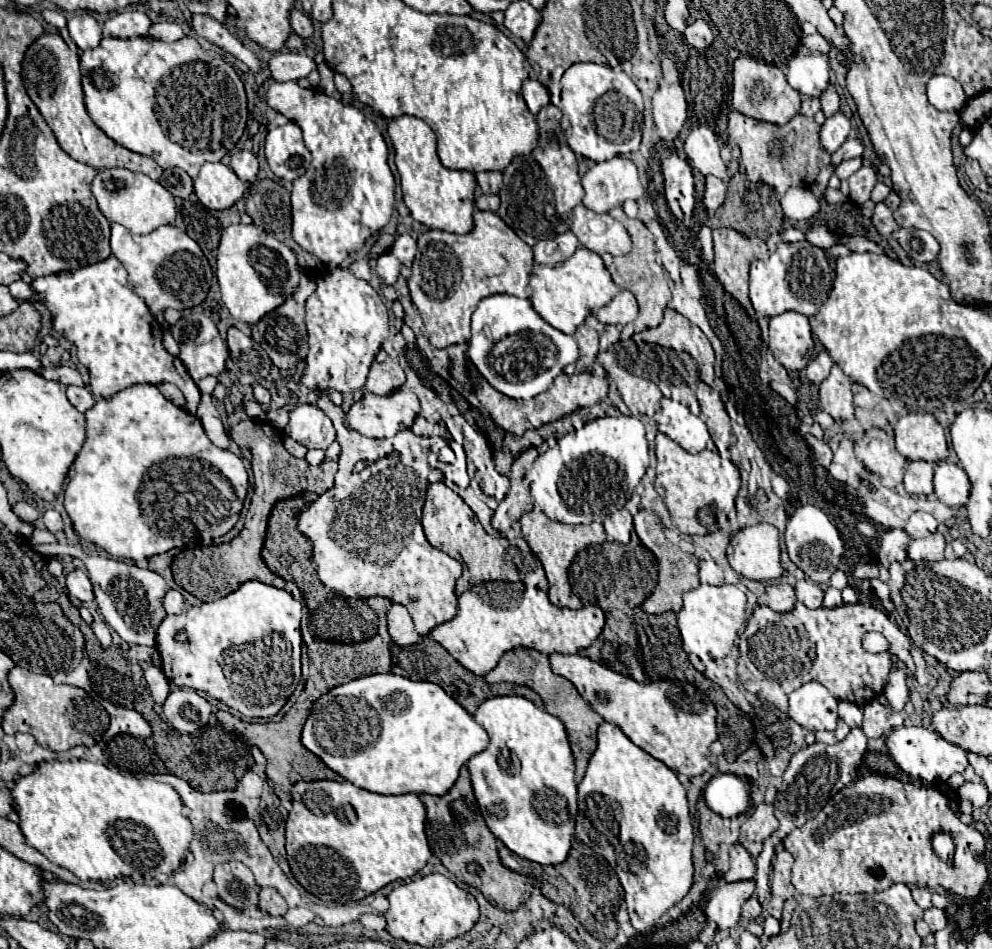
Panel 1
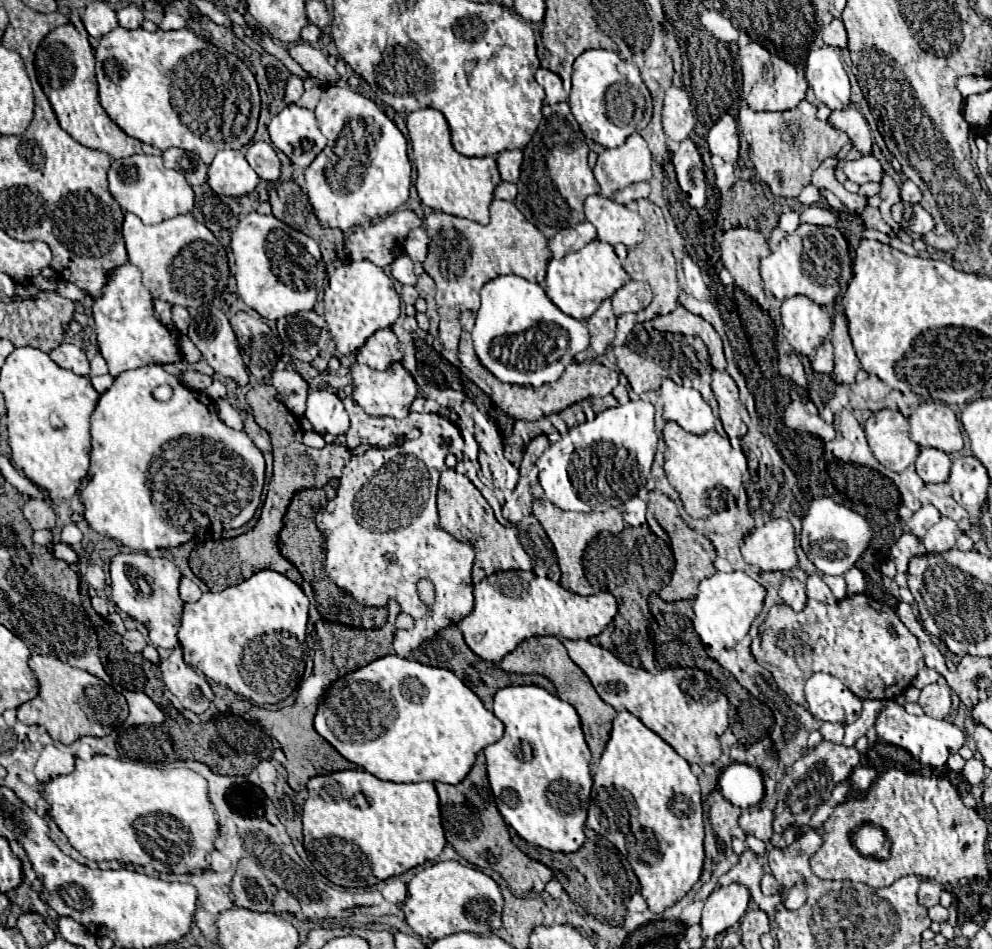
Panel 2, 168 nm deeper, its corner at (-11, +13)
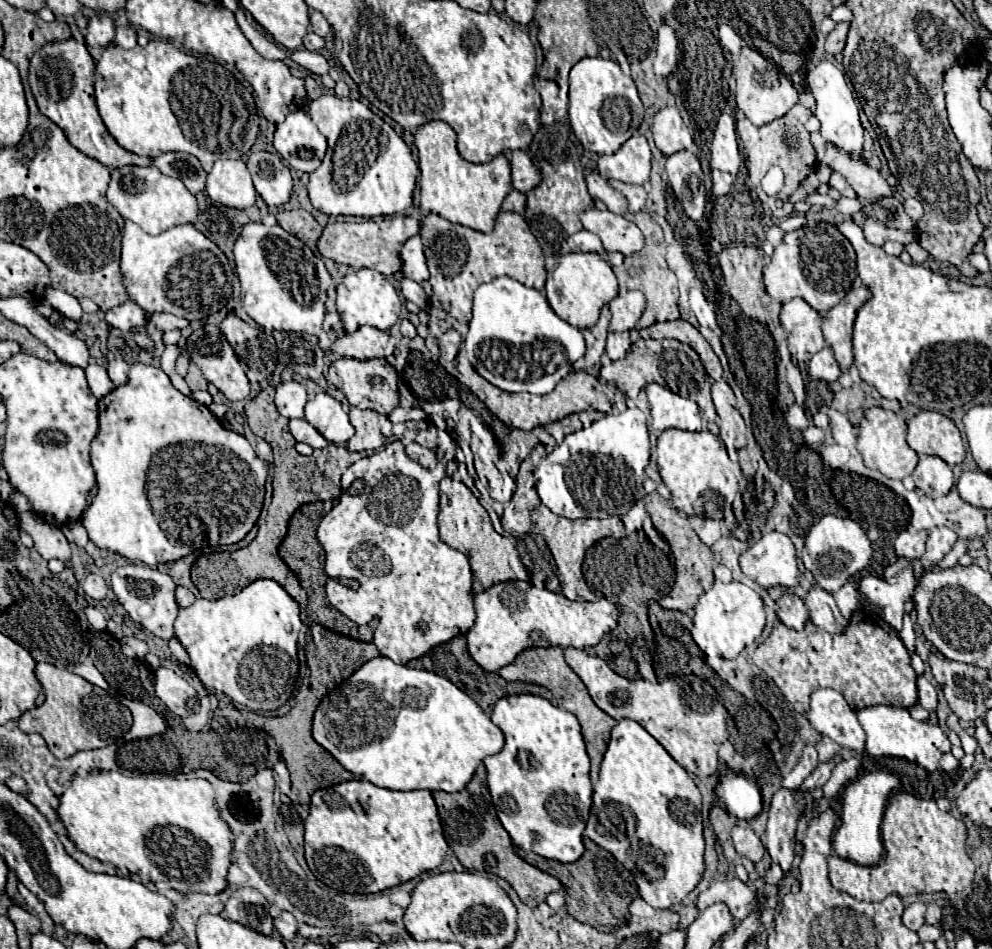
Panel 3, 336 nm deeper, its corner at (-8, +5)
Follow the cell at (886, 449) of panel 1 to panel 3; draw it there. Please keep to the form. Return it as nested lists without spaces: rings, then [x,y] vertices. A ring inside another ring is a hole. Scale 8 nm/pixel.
[[[867,408],[859,424],[859,436],[857,436],[857,448],[863,456],[865,466],[879,470],[887,478],[903,480],[905,476],[909,476],[915,470],[919,458],[917,452],[911,452],[909,444],[905,442],[905,436],[907,436],[907,424],[895,412],[883,408]]]

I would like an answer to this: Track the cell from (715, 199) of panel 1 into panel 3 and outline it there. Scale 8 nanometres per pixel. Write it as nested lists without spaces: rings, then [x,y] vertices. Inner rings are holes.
[[[713,170],[713,194],[715,196],[729,194],[731,186],[733,186],[733,176],[731,174],[721,172],[721,170]]]

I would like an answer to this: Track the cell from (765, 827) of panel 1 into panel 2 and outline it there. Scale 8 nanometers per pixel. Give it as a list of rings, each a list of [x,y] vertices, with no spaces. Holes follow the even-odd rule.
[[[756,808],[756,810],[748,810],[742,812],[742,816],[738,818],[738,826],[746,832],[746,834],[754,834],[756,838],[760,838],[762,842],[770,842],[772,836],[772,820],[774,820],[774,812],[768,808]]]

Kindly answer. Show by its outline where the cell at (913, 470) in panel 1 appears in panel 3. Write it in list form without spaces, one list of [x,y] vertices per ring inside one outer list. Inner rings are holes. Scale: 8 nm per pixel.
[[[919,456],[913,480],[917,488],[921,488],[931,498],[939,498],[955,486],[955,476],[951,468],[937,456]]]

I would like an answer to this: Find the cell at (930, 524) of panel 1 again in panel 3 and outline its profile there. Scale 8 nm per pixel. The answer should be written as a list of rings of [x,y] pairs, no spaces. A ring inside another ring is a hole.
[[[903,530],[895,540],[895,552],[897,552],[897,556],[907,558],[909,562],[921,560],[925,554],[925,540],[927,540],[925,530],[919,530],[919,532]]]

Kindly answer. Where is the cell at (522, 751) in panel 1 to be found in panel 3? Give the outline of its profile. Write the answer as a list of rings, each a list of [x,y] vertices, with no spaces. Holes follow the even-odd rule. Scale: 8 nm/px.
[[[515,694],[495,704],[491,722],[505,734],[505,746],[483,764],[503,828],[523,850],[563,864],[575,862],[585,850],[582,836],[593,794],[589,756],[577,718],[541,696]]]

